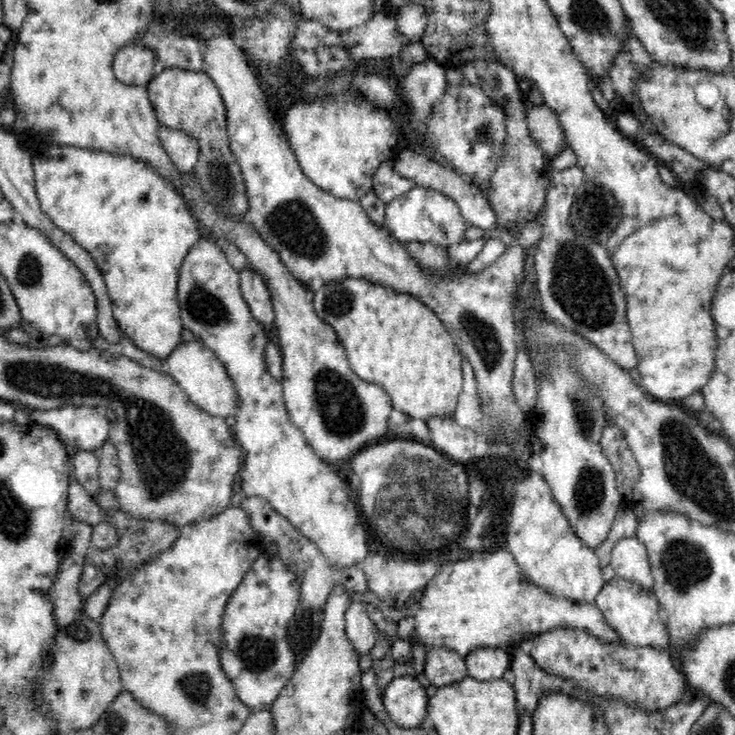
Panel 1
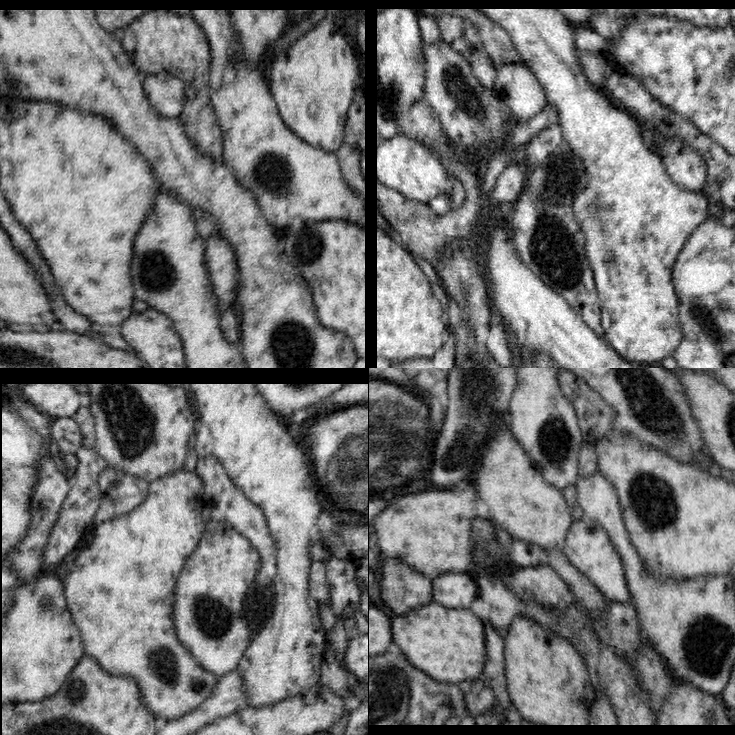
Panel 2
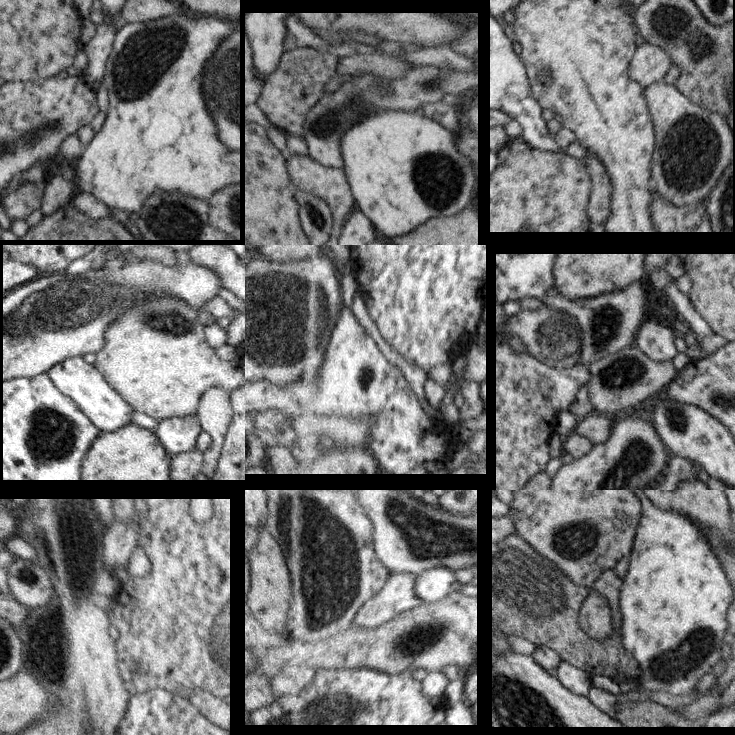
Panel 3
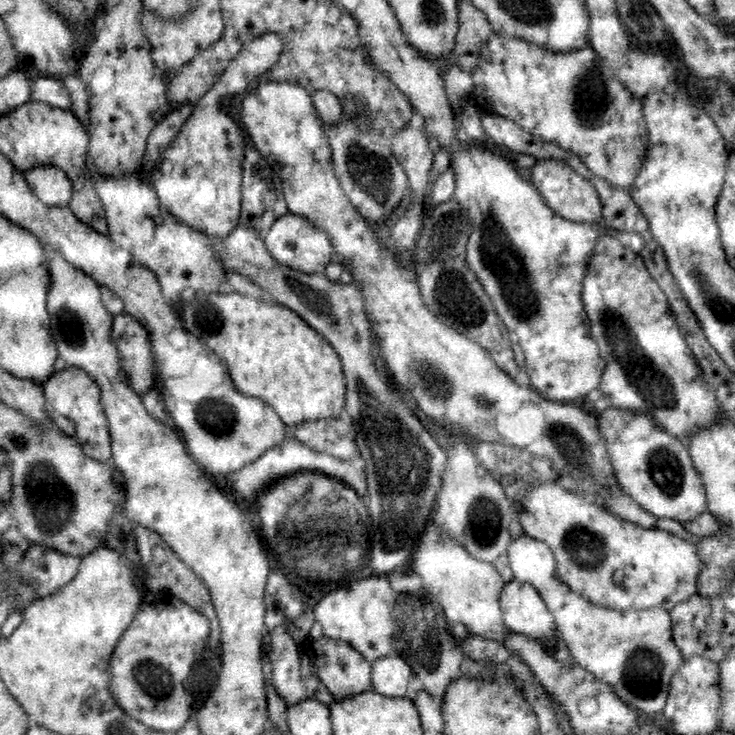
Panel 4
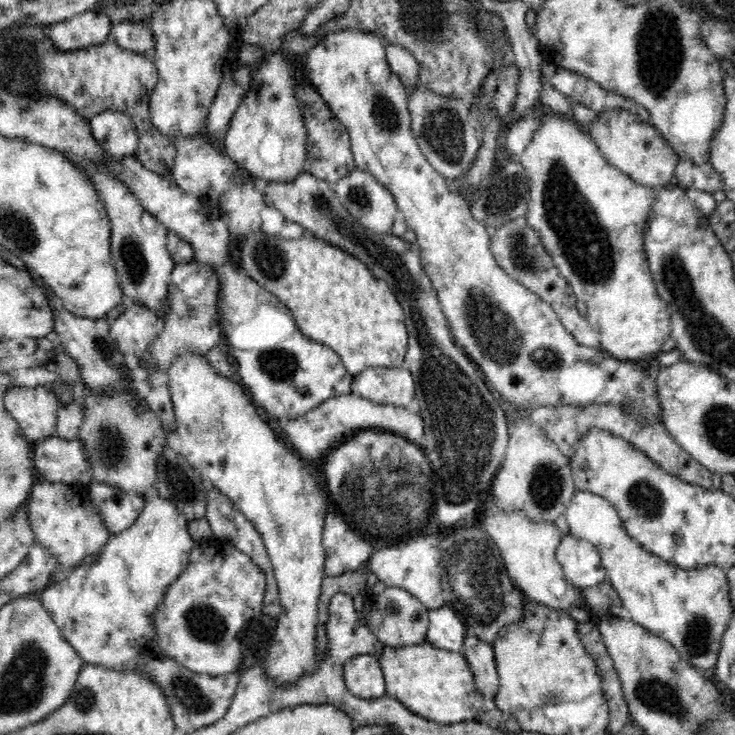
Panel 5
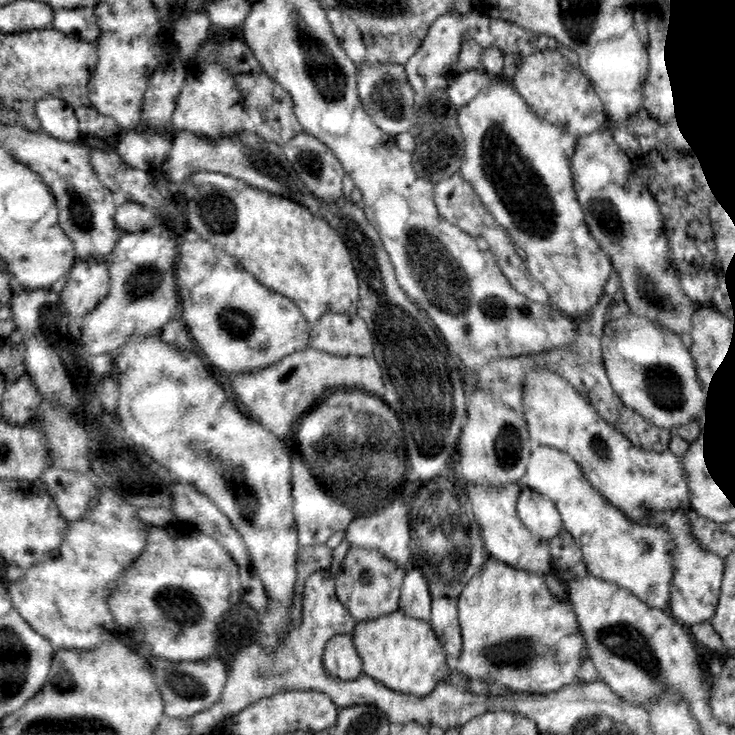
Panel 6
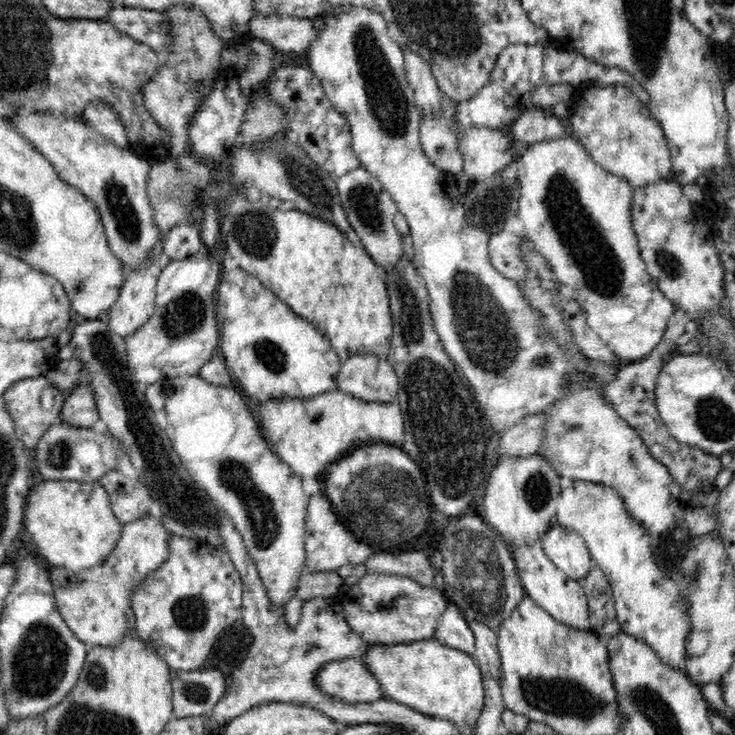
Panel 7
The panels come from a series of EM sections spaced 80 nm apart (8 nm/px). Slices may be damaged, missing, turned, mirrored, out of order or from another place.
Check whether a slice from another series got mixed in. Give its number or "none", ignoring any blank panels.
3

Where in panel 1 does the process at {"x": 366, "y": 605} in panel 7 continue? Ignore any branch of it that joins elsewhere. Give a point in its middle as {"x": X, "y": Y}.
{"x": 442, "y": 666}

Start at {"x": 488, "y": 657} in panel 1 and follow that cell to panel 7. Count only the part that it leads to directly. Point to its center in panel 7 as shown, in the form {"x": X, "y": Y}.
{"x": 456, "y": 633}

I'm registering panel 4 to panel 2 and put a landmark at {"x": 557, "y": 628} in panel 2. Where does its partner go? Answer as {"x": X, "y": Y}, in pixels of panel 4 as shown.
{"x": 498, "y": 690}

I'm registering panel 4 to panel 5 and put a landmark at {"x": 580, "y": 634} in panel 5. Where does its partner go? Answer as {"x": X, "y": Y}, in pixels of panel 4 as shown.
{"x": 521, "y": 676}

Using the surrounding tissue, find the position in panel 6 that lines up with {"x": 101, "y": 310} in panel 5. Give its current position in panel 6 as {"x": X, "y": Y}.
{"x": 54, "y": 282}

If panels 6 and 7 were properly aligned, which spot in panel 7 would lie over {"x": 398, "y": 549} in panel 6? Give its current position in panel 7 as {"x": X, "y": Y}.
{"x": 431, "y": 584}

